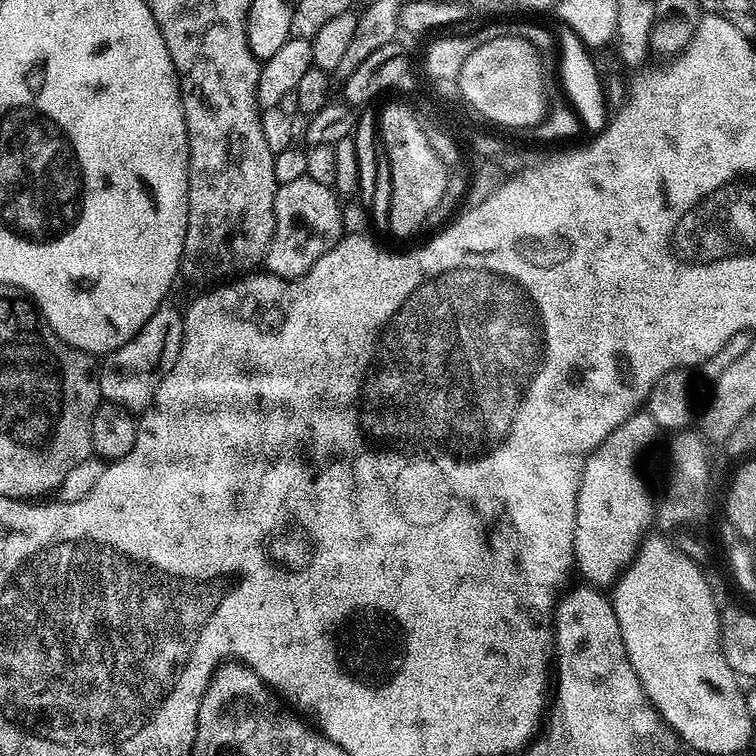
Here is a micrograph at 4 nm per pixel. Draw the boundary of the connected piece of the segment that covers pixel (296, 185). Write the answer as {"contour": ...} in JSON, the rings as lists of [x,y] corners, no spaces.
{"contour":[[[308,176],[298,182],[286,182],[276,189],[274,198],[274,238],[264,256],[263,267],[274,276],[287,280],[298,278],[326,254],[345,235],[340,209],[341,201],[332,188],[314,182]]]}

